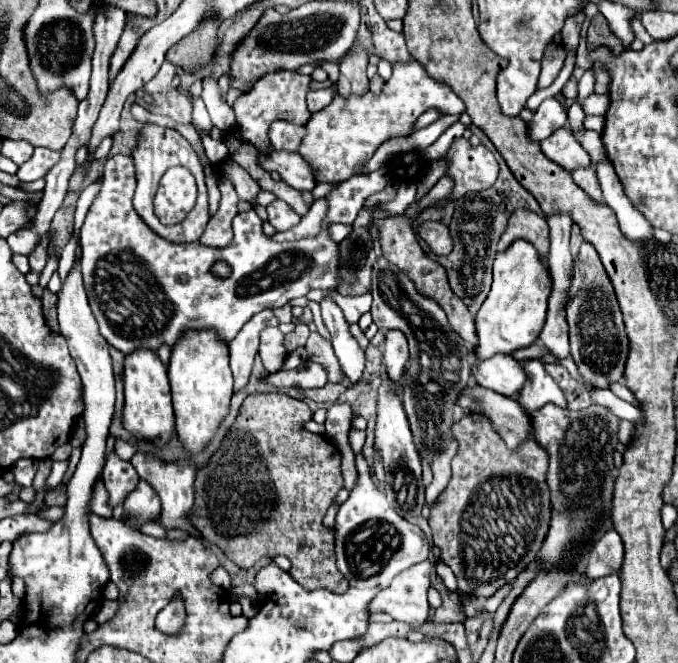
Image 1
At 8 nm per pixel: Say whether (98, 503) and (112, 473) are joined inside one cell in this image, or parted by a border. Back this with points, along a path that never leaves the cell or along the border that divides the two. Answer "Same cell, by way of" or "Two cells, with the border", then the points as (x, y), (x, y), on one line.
Two cells, with the border (101, 480), (104, 483), (105, 489), (108, 493), (107, 505), (109, 505), (109, 507), (111, 507), (112, 510)

